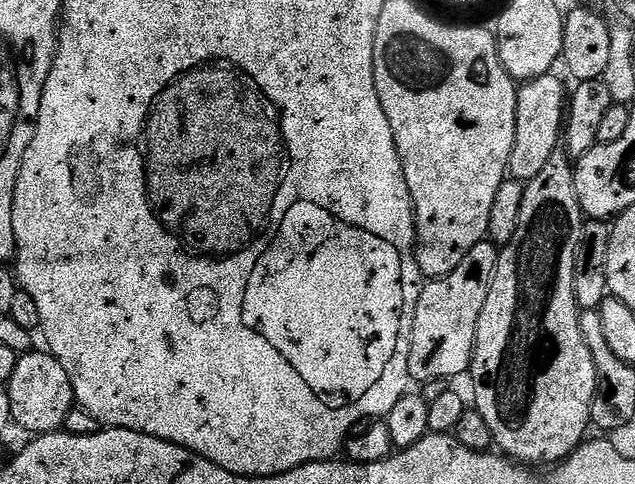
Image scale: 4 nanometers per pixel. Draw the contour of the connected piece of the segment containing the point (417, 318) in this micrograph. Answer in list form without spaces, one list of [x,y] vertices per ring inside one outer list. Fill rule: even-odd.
[[[485,241],[474,245],[474,249],[462,257],[458,269],[441,279],[427,280],[421,286],[418,305],[414,309],[408,358],[408,378],[413,384],[423,385],[439,379],[453,381],[471,368],[478,317],[482,317],[482,305],[486,305],[499,260],[500,251],[496,244]]]

